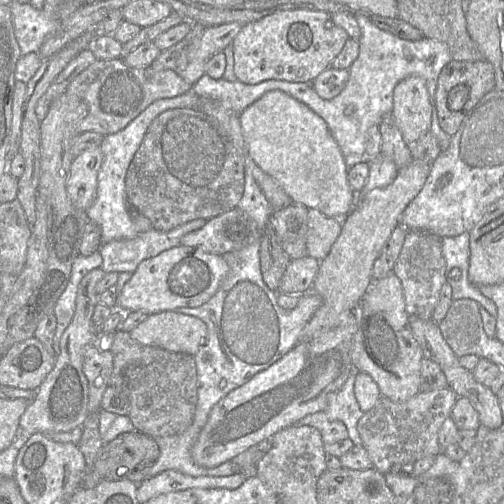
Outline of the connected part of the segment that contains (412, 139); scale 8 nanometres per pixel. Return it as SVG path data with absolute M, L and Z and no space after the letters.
M410 76L396 85L392 116L405 142L410 146L430 131L431 103L423 78Z

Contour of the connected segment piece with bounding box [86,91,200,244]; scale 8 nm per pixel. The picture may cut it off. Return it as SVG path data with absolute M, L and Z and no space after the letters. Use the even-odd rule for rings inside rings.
M188 91L182 95L159 99L151 103L144 111L142 111L135 119L133 119L121 131L104 136L100 143L103 155L101 167L97 177L97 192L94 203L86 210L90 221L94 221L101 228L101 243L109 243L111 241L132 239L139 232L135 227L131 215L127 193L125 189L125 178L127 169L142 143L145 133L152 121L162 112L174 108L192 108L197 109L200 98Z

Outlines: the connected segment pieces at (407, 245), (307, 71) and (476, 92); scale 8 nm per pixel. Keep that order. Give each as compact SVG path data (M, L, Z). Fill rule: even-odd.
M408 230L392 273L401 281L406 311L409 316L432 320L442 286L446 283L445 269L441 238L424 230Z
M310 9L279 11L244 25L233 39L234 74L238 81L248 85L266 80L311 83L330 68L348 39L347 32L335 25L328 12Z
M487 60L449 62L440 72L436 88L436 111L442 129L453 136L460 128L466 114L488 92L495 89L495 71Z

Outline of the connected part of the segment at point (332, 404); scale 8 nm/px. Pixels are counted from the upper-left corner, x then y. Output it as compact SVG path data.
M353 369L341 389L327 395L325 410L309 414L295 425L312 426L321 432L330 423L341 421L345 424L353 444L362 446L357 424L364 412L360 409L354 394L354 383L358 372Z

